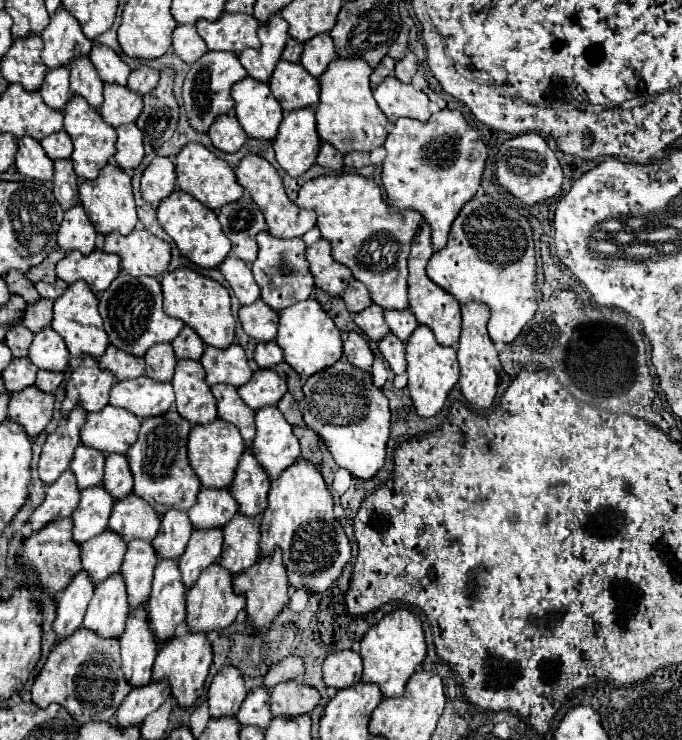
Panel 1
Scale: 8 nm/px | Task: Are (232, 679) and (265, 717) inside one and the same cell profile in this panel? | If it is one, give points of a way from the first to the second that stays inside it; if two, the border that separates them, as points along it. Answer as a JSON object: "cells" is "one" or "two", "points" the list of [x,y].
{"cells":"two","points":[[236,717],[237,712],[240,710],[241,704],[243,703],[243,700],[245,700],[245,698],[247,697],[248,693]]}

